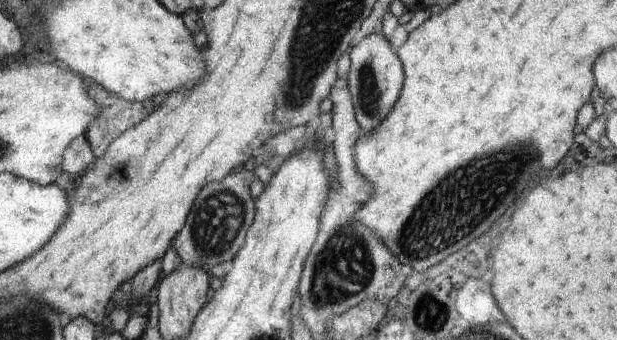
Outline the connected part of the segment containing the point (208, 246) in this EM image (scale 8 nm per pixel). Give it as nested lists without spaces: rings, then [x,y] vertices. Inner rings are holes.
[[[251,166],[231,172],[223,181],[211,182],[201,188],[187,216],[185,227],[175,236],[172,247],[179,259],[189,267],[209,270],[215,265],[229,264],[245,243],[245,236],[255,217],[254,199],[249,187],[255,180]]]

